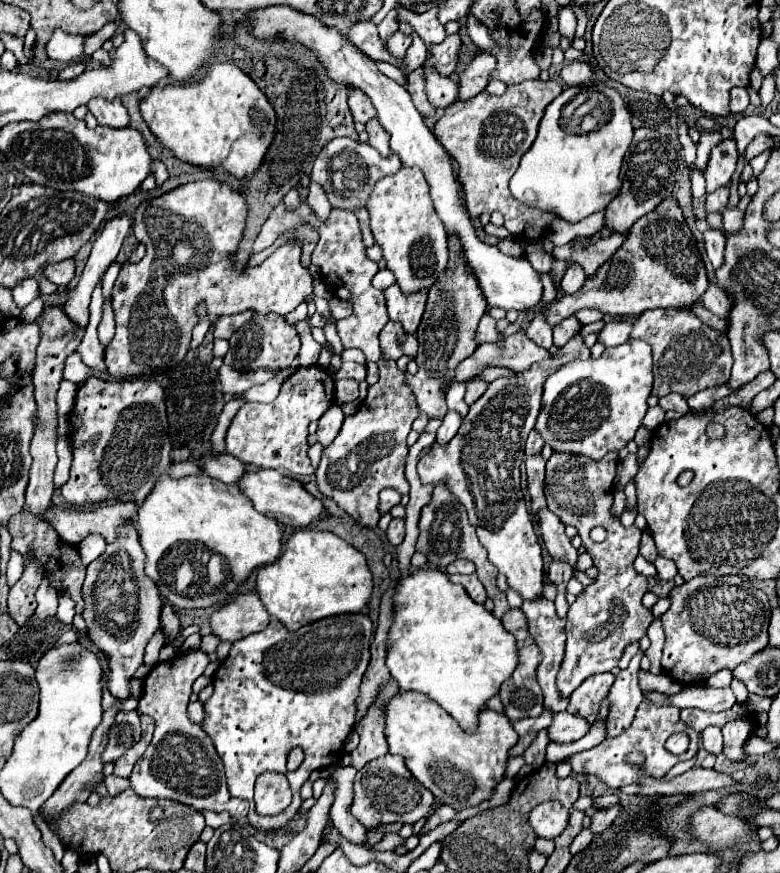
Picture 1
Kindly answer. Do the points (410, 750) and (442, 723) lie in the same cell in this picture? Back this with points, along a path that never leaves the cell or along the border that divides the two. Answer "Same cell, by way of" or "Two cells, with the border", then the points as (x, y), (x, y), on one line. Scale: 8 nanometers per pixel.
Same cell, by way of (429, 738)

